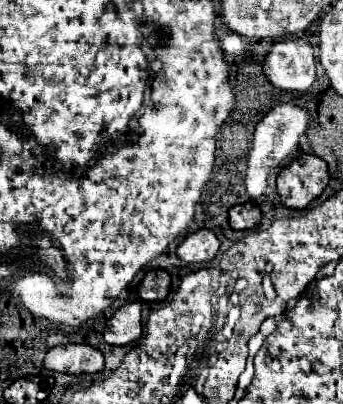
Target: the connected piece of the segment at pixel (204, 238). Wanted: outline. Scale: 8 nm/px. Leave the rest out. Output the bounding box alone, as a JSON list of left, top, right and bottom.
[177,229,219,263]

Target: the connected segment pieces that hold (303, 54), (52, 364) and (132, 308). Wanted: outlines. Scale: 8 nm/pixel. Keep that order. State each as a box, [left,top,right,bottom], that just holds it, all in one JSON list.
[[263,39,315,93],[45,345,105,375],[103,303,141,345]]

